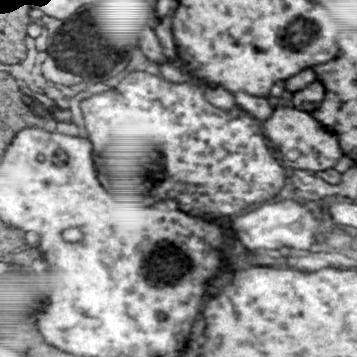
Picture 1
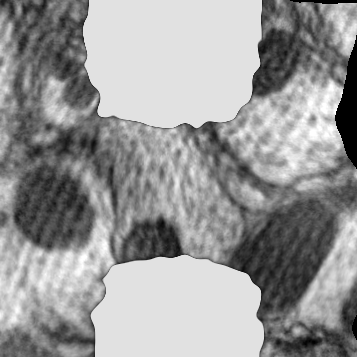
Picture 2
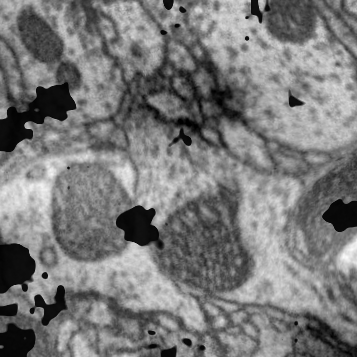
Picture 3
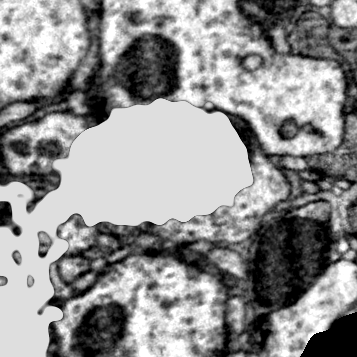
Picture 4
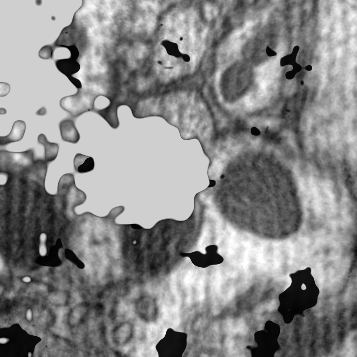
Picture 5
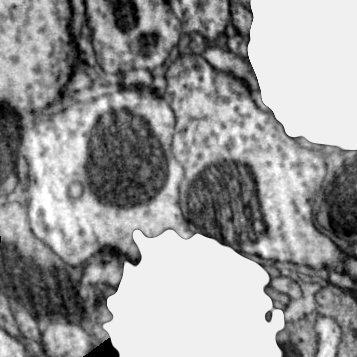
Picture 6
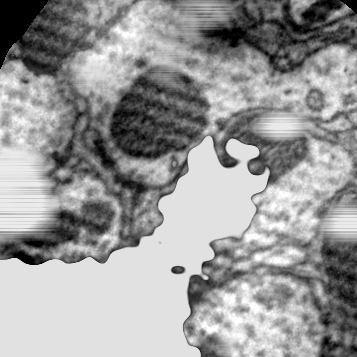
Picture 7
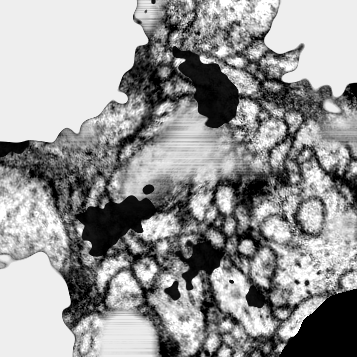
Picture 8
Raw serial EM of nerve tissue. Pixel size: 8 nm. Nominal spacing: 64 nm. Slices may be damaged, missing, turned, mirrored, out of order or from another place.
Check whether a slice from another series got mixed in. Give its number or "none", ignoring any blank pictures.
8

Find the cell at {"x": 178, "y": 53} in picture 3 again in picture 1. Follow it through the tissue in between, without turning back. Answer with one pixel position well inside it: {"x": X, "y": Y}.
{"x": 306, "y": 99}

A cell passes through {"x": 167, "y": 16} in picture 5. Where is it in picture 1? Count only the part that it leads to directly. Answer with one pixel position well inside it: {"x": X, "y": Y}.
{"x": 290, "y": 129}

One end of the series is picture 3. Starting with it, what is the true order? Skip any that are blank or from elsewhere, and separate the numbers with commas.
3, 6, 7, 5, 2, 4, 1

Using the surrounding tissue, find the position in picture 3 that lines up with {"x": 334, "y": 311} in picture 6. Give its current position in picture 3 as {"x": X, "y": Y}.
{"x": 314, "y": 353}

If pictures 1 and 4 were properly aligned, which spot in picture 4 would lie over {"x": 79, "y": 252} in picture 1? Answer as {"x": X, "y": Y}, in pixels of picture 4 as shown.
{"x": 234, "y": 49}

